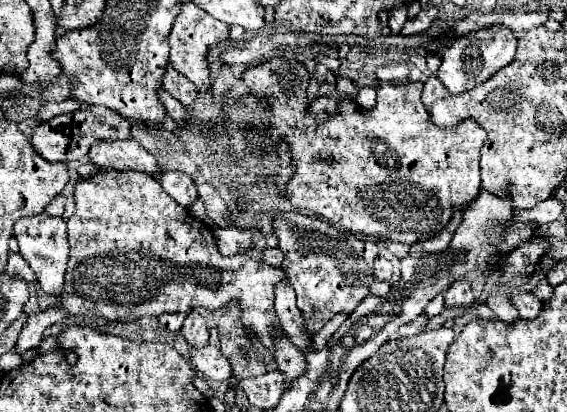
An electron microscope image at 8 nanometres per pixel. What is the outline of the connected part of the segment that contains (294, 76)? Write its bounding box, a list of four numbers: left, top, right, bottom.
[241,57,487,246]

